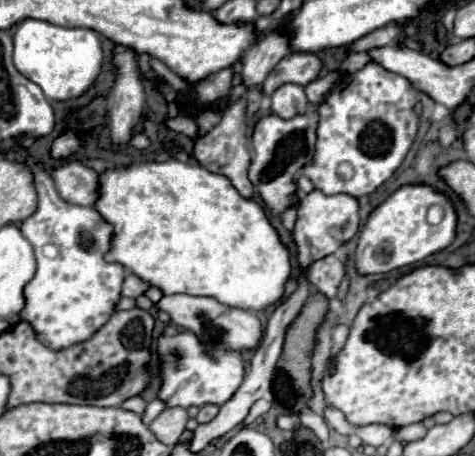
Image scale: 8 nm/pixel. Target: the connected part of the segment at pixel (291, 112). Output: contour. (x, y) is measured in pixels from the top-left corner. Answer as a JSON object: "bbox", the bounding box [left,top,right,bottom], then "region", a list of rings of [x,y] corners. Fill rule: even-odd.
{"bbox":[271,84,309,118],"region":[[[283,84],[279,90],[273,92],[271,102],[273,102],[271,104],[273,114],[281,118],[293,118],[297,114],[303,114],[309,104],[303,86],[295,86],[295,84]]]}

